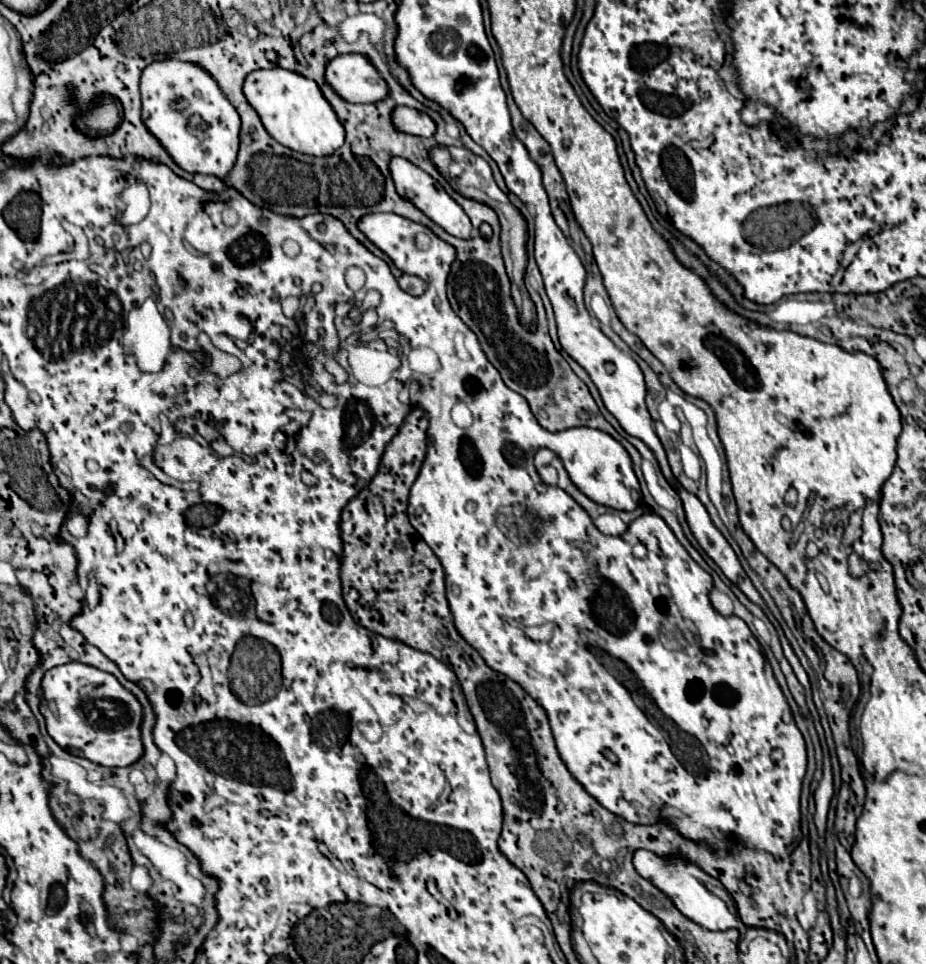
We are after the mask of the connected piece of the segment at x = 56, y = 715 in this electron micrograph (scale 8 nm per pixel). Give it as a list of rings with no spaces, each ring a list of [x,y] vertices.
[[[70,661],[68,665],[46,671],[40,689],[40,711],[46,719],[46,731],[62,749],[74,751],[78,757],[104,767],[128,767],[142,757],[142,707],[116,677]]]

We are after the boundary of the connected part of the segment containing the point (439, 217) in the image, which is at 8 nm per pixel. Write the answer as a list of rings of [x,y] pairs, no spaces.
[[[392,157],[392,161],[388,163],[388,169],[392,173],[396,193],[400,193],[400,197],[404,197],[406,201],[412,201],[412,205],[416,205],[416,209],[420,209],[426,217],[430,217],[446,233],[450,233],[450,235],[454,235],[458,239],[472,237],[472,225],[470,225],[468,215],[462,211],[462,207],[444,189],[438,187],[438,183],[428,173],[424,173],[420,167],[412,165],[410,161],[406,161],[402,157]]]

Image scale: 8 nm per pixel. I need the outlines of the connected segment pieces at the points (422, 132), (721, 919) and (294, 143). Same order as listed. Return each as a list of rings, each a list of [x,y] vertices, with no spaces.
[[[396,107],[396,113],[392,113],[392,123],[402,133],[410,133],[418,137],[432,137],[436,131],[436,125],[428,115],[410,107]]]
[[[638,849],[634,853],[634,867],[641,876],[646,876],[660,891],[664,891],[672,903],[692,921],[696,921],[698,925],[710,929],[710,931],[726,931],[726,929],[736,928],[741,931],[746,928],[739,915],[736,915],[734,909],[730,909],[730,905],[726,905],[726,901],[722,901],[720,897],[716,897],[714,893],[708,891],[706,883],[712,883],[716,887],[722,887],[720,881],[716,881],[714,877],[706,875],[704,871],[700,871],[696,865],[690,865],[686,861],[682,861],[680,857],[658,857],[654,853]]]
[[[284,69],[252,71],[244,79],[244,97],[262,119],[266,131],[293,151],[322,157],[344,144],[345,129],[330,103],[322,97],[318,85],[298,73]]]

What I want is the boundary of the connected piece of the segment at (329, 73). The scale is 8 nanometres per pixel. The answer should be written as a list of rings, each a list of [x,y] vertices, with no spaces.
[[[338,55],[326,65],[324,79],[348,103],[376,103],[386,99],[388,87],[364,55]]]

